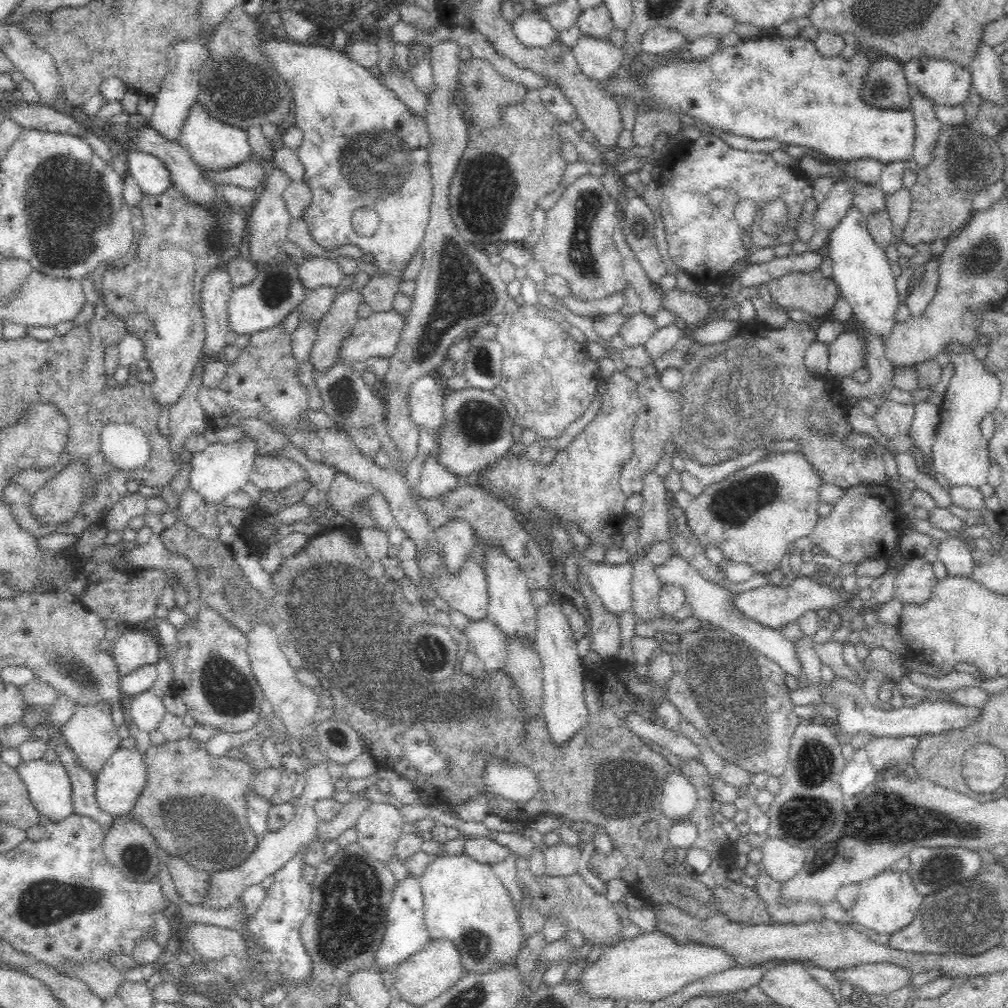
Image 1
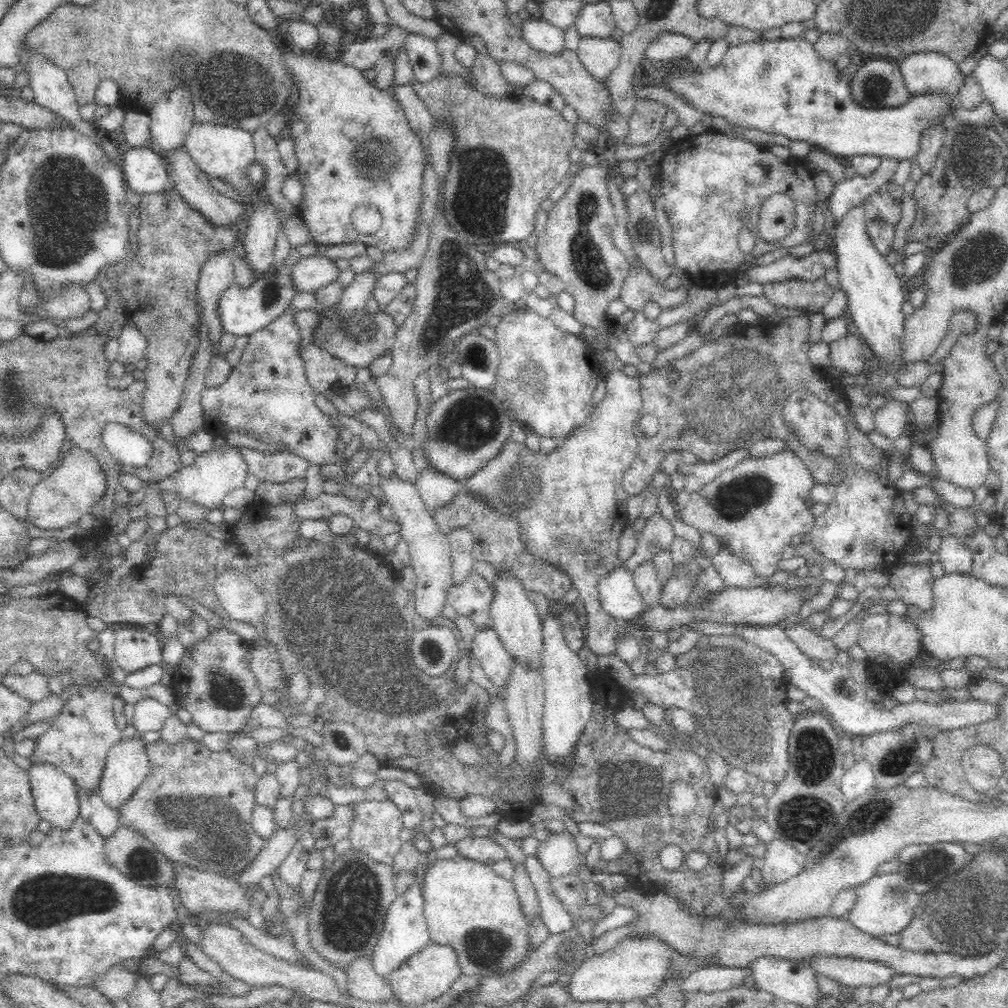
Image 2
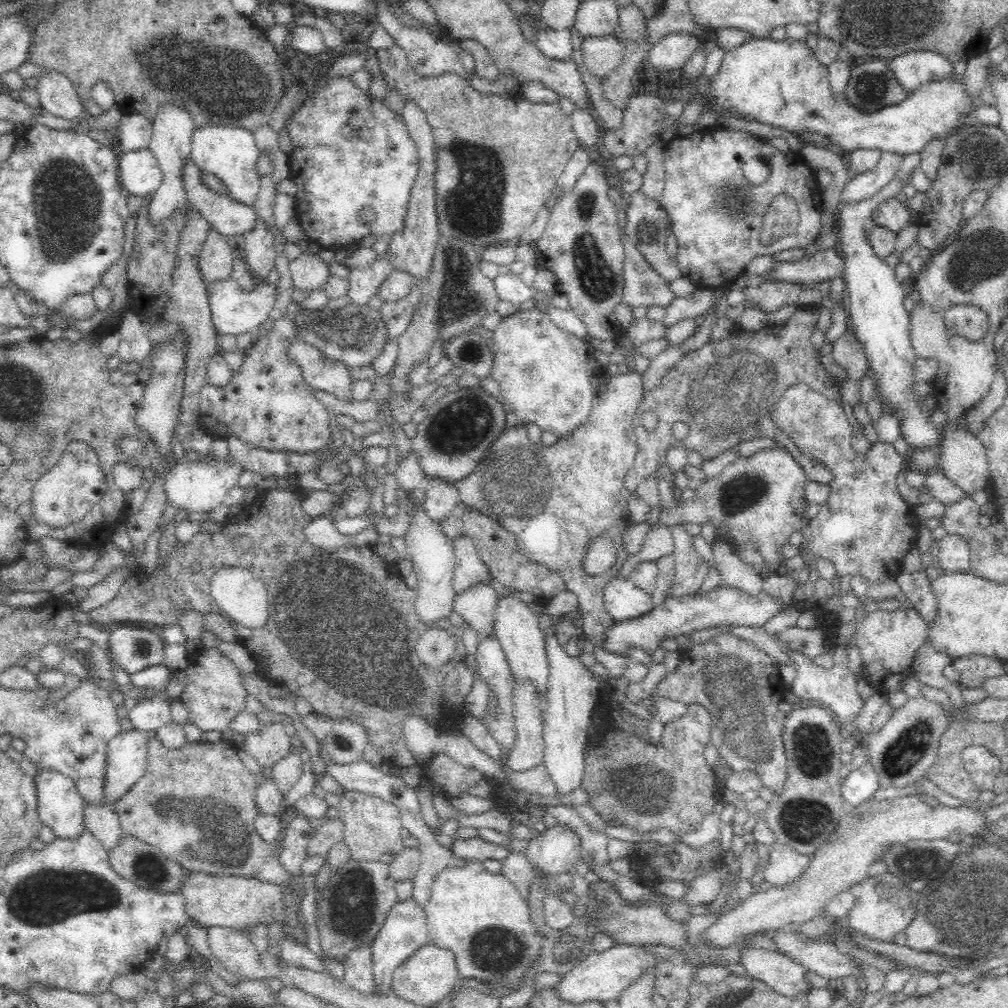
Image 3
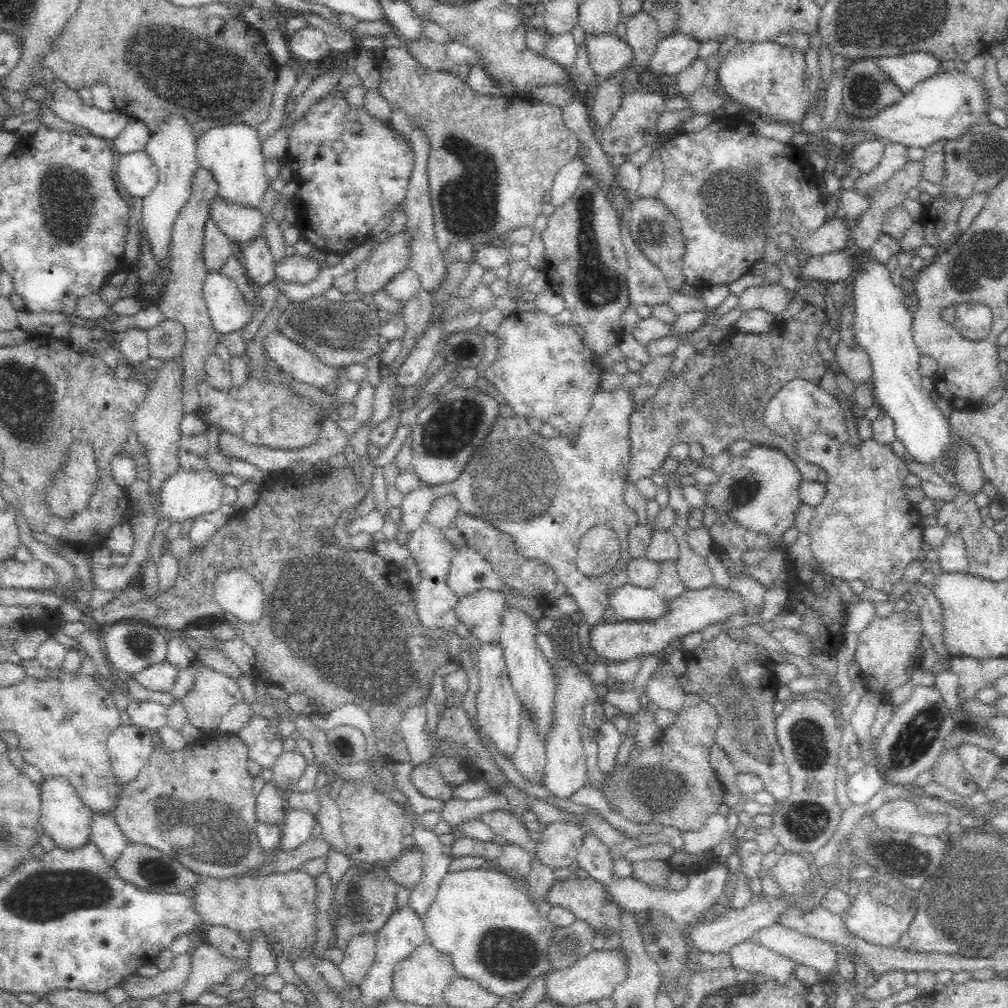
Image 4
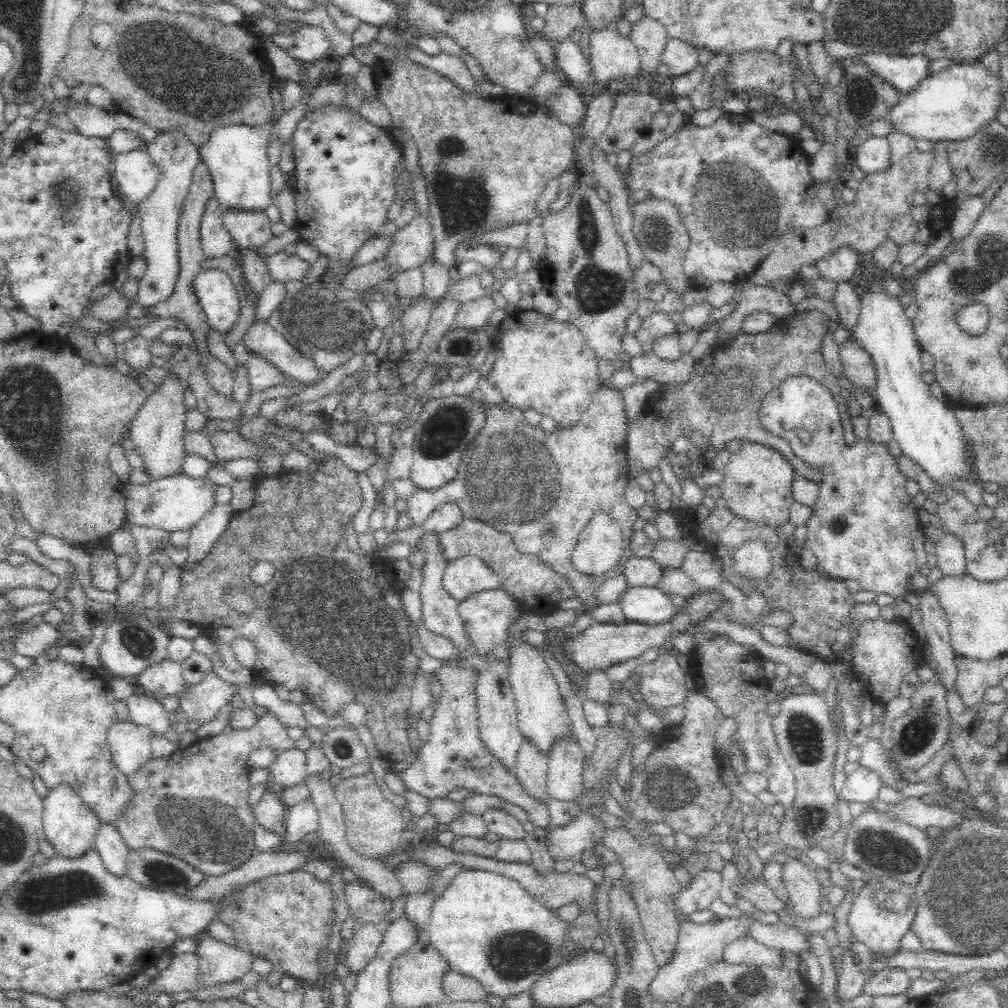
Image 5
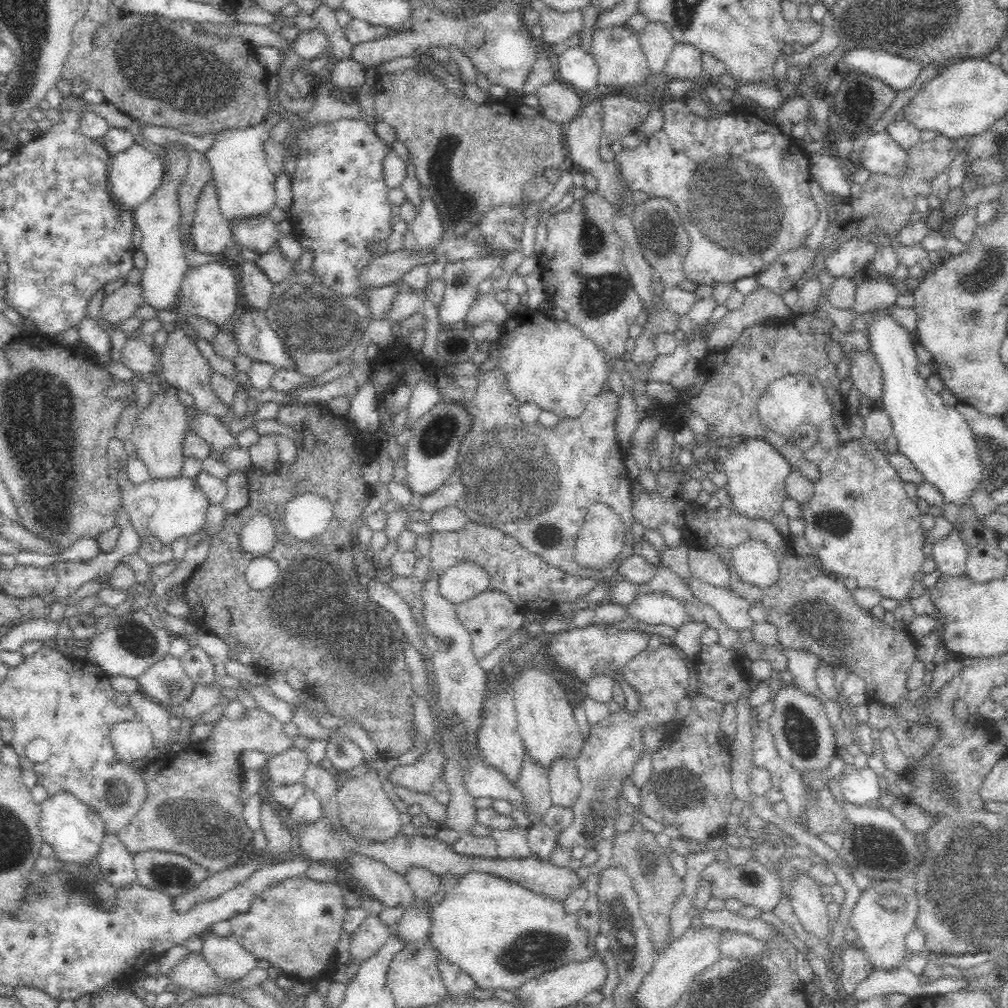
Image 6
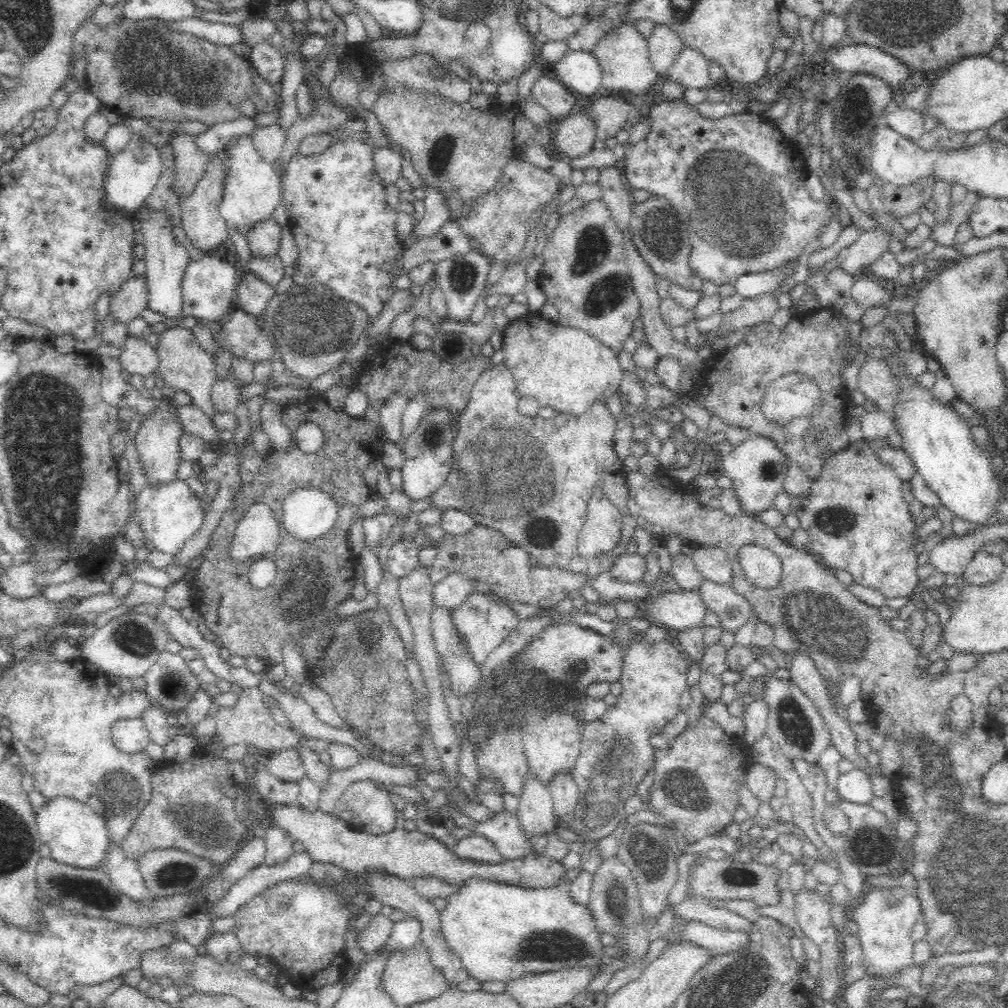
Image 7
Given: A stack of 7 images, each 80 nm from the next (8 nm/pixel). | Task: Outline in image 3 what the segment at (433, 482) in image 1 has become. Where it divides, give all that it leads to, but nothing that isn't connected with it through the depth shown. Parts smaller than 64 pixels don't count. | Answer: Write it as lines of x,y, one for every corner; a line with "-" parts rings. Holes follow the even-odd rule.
432,478
426,488
426,503
424,511
432,521
442,524
459,504
459,494
450,482

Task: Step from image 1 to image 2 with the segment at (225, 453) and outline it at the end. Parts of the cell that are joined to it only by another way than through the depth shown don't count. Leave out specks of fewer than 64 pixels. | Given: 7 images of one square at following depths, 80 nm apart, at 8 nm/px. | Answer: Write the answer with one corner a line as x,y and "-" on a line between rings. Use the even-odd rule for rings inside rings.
225,445
220,448
212,448
205,454
198,455
194,464
180,465
180,468
177,468
161,482
164,491
174,494
178,500
181,500
180,502
187,500
202,509
206,509
206,511
212,511
222,506
223,498
231,490
244,485
247,474
246,462
240,457
238,448
230,448

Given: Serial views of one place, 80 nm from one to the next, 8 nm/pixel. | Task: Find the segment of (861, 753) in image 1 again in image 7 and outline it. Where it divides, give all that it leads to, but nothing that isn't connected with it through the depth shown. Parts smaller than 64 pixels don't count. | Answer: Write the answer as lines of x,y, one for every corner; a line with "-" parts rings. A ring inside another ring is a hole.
856,767
844,774
840,773
836,780
836,790
846,802
857,805
869,804
876,797
869,777

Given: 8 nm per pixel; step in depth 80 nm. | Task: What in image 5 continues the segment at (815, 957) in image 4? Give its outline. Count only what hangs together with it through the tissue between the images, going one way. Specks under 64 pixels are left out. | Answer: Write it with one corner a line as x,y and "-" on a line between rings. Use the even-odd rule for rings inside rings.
754,920
748,926
748,935
757,942
782,951
792,951
798,956
813,954
808,940
796,928
785,925
782,921
773,924
762,924

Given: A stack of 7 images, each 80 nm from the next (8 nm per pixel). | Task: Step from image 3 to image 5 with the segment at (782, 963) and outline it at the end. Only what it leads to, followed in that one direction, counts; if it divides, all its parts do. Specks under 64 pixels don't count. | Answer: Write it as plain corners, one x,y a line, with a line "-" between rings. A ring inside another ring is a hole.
742,936
728,943
723,950
724,959
731,964
760,966
779,965
780,951
757,942
753,937

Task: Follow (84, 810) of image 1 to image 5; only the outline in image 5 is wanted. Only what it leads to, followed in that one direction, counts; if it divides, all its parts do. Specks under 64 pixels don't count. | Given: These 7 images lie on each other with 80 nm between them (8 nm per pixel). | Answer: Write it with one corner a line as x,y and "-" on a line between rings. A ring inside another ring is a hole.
100,824
96,834
95,848
112,877
123,878
128,875
129,848
125,846
117,827
112,824

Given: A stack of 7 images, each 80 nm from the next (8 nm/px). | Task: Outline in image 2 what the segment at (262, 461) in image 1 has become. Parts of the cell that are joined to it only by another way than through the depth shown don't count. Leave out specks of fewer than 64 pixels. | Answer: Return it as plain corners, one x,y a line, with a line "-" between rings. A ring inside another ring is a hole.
238,446
238,453
247,465
247,472
258,478
260,483
283,483
304,479
310,462
288,452
264,454
254,448

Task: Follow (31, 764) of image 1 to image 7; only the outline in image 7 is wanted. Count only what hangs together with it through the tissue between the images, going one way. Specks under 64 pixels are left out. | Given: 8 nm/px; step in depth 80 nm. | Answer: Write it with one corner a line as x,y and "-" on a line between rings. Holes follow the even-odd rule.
56,798
45,802
36,818
40,840
50,847
50,857
55,862
76,869
100,869
109,858
111,840
106,821
83,802
73,798

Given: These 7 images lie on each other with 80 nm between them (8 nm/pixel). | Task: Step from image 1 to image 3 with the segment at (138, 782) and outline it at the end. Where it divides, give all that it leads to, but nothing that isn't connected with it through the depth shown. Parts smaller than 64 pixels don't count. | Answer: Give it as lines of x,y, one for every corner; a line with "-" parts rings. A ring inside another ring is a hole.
121,731
107,746
106,802
112,806
136,784
147,765
148,731

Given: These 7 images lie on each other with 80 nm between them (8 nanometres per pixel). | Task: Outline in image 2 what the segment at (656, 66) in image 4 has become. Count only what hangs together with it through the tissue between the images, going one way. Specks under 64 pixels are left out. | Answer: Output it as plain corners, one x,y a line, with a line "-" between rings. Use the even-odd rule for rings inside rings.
677,33
662,34
646,48
645,57
652,62
674,62
687,56
695,42

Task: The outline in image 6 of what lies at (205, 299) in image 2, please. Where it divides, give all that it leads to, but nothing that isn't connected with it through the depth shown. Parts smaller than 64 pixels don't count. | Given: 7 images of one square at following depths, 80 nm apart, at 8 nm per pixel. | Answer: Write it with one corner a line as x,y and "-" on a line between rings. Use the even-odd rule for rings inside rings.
211,174
196,199
194,214
189,224
189,235
194,248
201,253
218,255
234,243
231,223
219,209
216,178

